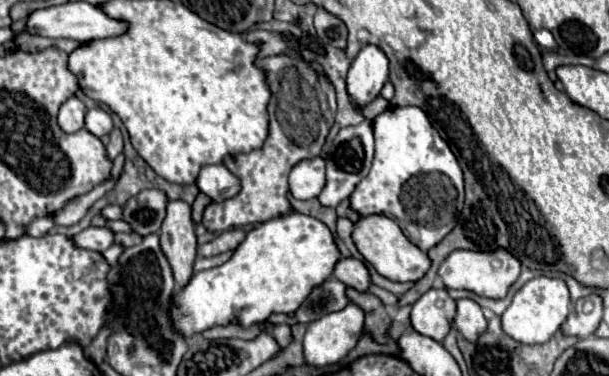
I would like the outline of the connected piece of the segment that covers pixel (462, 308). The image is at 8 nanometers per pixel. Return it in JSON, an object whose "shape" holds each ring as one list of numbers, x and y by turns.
{"shape":[[459,299,453,327,467,341,477,341,477,337,487,329,487,319,483,317,481,307,473,299]]}

